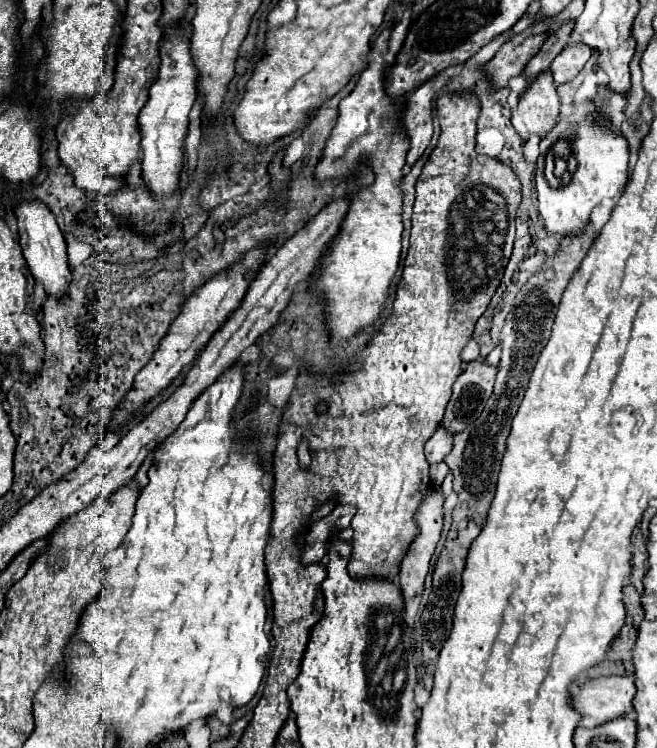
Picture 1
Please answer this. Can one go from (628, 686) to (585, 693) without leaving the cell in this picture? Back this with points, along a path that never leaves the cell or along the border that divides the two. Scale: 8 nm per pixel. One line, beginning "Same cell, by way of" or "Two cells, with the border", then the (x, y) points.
Same cell, by way of (606, 692)

